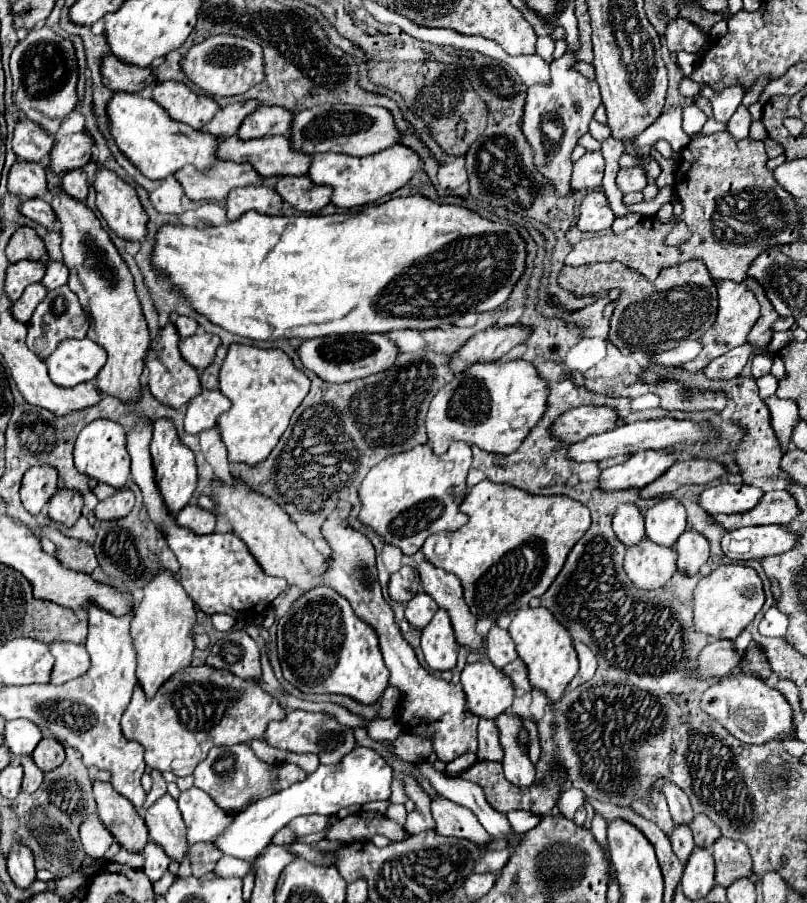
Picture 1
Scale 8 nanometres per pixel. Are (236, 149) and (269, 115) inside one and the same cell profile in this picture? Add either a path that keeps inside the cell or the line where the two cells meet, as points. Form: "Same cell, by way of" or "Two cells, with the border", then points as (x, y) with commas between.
Two cells, with the border (237, 135), (241, 140), (254, 140), (255, 138), (264, 138), (267, 136), (288, 135)

